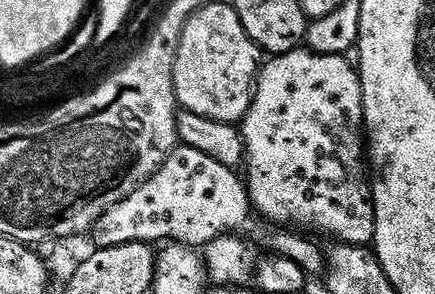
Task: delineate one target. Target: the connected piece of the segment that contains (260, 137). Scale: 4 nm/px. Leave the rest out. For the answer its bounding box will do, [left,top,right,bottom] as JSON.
[239,47,373,247]

